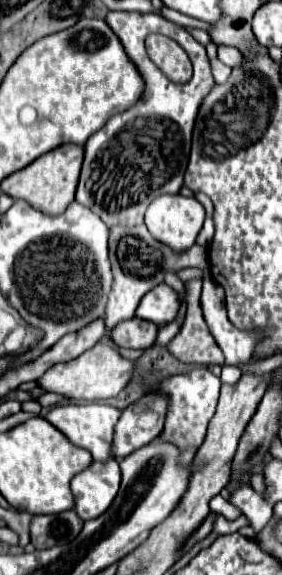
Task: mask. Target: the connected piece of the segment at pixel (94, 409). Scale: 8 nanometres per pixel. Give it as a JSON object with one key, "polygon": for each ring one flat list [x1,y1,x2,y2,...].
{"polygon":[[68,404,68,406,56,406,46,414,46,420,56,426,62,434,66,434,76,446,86,448,94,460,98,462,108,462,114,456,110,454,110,446,112,446,112,438,114,438,114,426,120,418,120,410,112,408,112,406,104,406,104,404]]}

